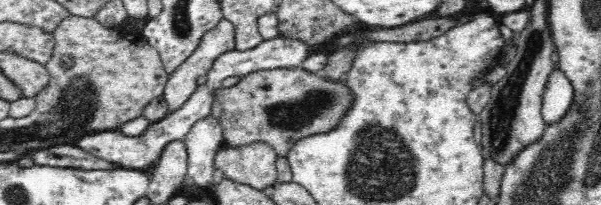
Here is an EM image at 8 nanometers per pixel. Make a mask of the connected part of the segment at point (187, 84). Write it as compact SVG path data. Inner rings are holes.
M222 18L214 29L210 29L202 36L202 41L198 47L192 51L190 57L186 57L176 69L169 73L168 81L165 85L164 94L155 97L142 108L142 117L151 123L164 119L168 113L172 113L184 105L185 101L191 97L194 88L197 86L196 77L206 75L209 72L213 61L224 53L235 50L235 27L231 21Z

